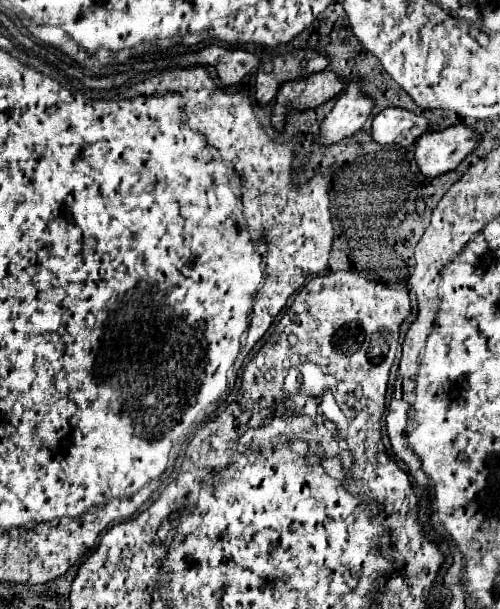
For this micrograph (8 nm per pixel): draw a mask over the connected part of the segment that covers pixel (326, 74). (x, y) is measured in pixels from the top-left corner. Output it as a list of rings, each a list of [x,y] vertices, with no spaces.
[[[324,69],[308,77],[300,77],[296,81],[284,81],[284,85],[280,85],[276,95],[278,103],[272,113],[272,123],[280,129],[284,123],[288,105],[296,109],[312,109],[336,97],[344,87],[346,87],[344,77],[336,75],[330,69]]]

